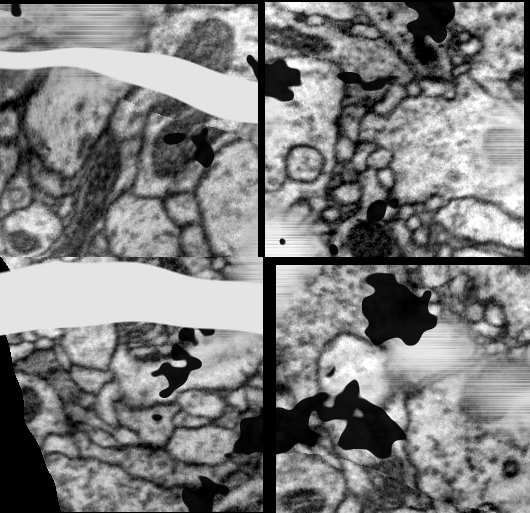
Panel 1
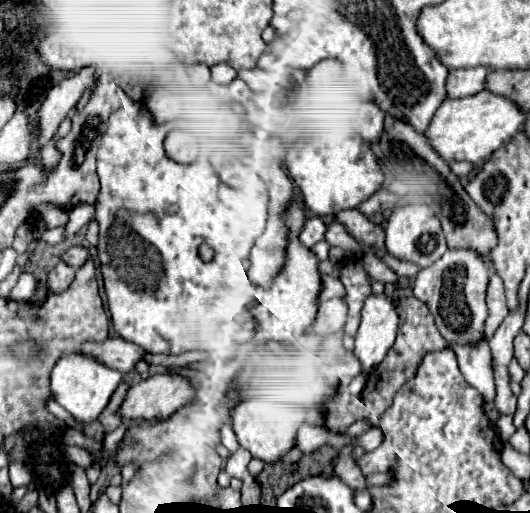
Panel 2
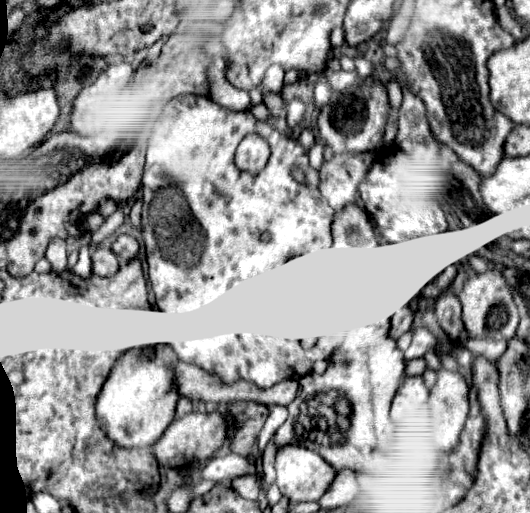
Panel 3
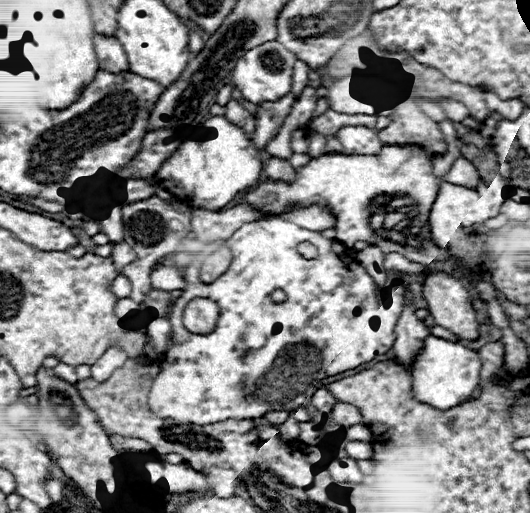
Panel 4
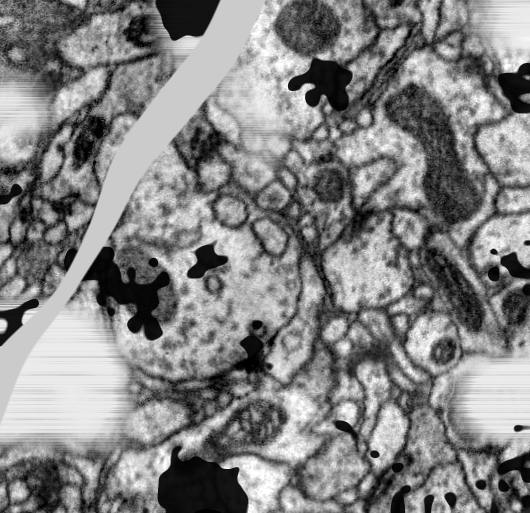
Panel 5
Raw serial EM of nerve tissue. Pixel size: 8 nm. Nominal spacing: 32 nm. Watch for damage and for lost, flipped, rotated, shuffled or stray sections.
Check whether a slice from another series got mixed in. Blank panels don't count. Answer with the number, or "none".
none

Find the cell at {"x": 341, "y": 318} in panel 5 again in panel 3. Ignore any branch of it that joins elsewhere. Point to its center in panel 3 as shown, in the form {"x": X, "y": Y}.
{"x": 402, "y": 322}

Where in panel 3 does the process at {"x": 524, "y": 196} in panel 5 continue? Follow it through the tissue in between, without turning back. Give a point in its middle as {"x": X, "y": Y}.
{"x": 523, "y": 141}

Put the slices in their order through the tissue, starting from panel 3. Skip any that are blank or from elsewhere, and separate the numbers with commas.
3, 1, 4, 2, 5

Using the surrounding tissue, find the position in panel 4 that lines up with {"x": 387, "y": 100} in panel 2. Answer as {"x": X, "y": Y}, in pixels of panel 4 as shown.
{"x": 139, "y": 124}

